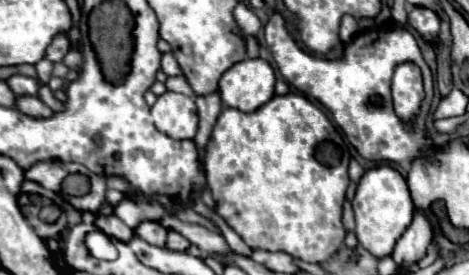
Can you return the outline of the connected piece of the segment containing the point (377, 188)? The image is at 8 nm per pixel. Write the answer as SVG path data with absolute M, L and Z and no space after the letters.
M386 165L364 173L364 177L358 183L352 209L354 209L354 219L356 219L356 239L376 259L382 259L392 253L396 241L410 227L414 211L416 211L404 177L396 169L386 167Z

